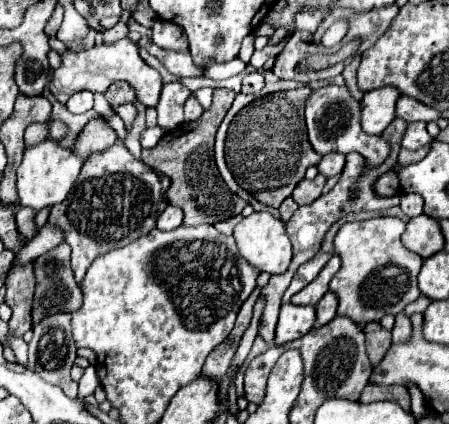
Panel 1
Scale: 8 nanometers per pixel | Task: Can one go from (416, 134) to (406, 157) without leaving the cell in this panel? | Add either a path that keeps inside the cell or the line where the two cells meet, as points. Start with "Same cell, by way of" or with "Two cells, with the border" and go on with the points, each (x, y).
Two cells, with the border (401, 148), (414, 151), (415, 149), (425, 147), (425, 145), (430, 146)

